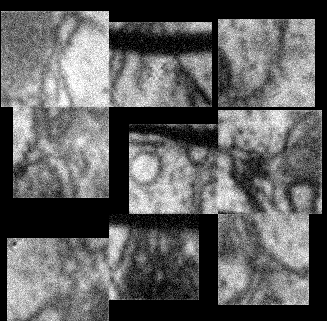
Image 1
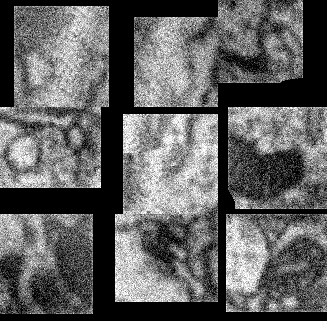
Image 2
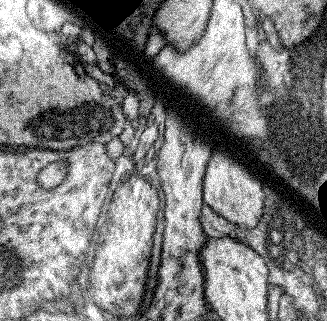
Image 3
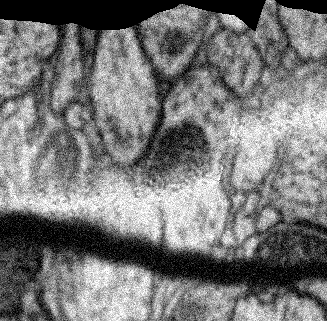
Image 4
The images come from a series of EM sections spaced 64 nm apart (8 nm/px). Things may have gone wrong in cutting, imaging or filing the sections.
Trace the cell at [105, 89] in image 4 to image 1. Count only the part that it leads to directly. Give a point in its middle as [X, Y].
[286, 220]

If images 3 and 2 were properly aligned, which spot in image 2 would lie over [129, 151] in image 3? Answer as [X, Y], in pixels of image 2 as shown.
[92, 144]

